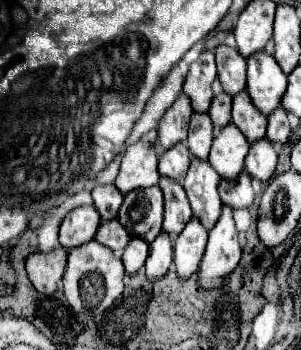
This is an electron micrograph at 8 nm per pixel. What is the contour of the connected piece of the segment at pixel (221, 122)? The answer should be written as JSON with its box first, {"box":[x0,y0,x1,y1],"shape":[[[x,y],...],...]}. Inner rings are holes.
{"box":[208,92,232,128],"shape":[[[224,92],[212,100],[212,106],[208,110],[210,120],[216,128],[224,128],[230,124],[230,112],[232,112],[232,98]]]}

